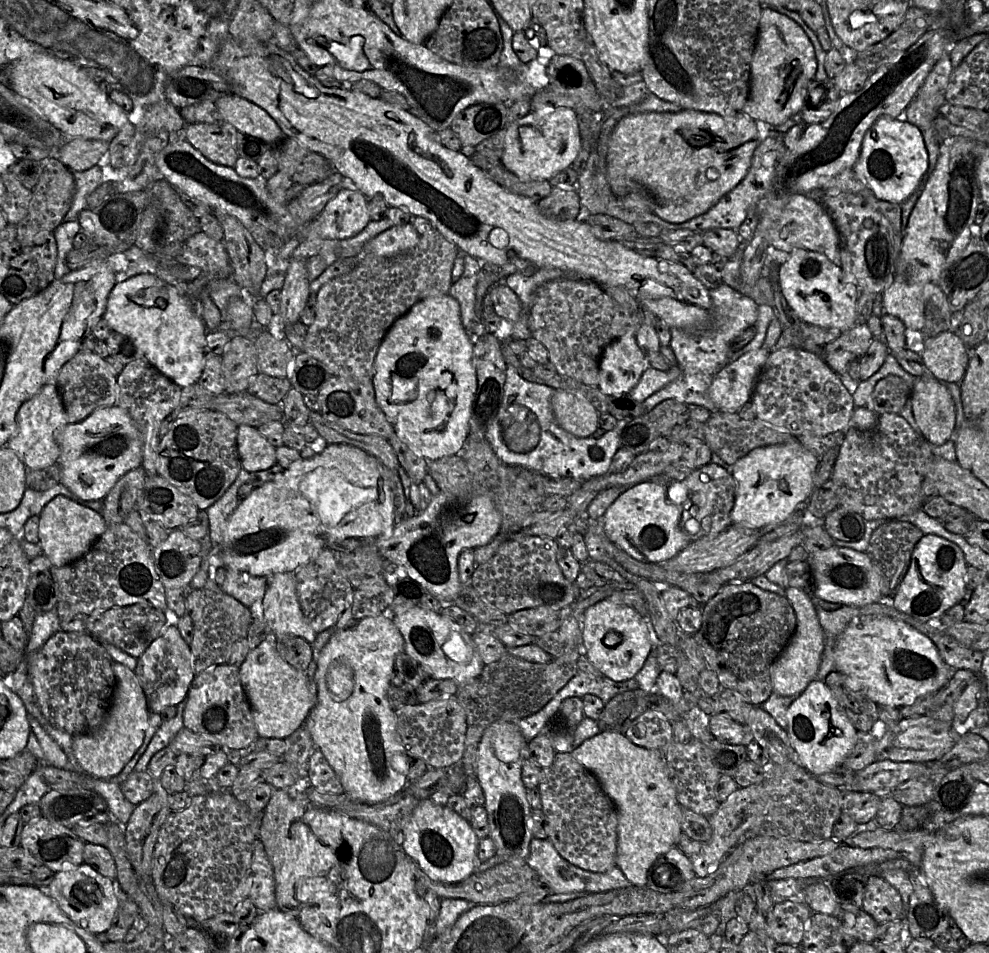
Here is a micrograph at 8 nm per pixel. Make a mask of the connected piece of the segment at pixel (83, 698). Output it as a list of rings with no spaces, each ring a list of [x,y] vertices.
[[[19,615],[1,622],[2,637],[17,651],[25,653],[27,672],[33,686],[37,704],[44,717],[56,728],[76,736],[93,731],[99,722],[105,718],[112,703],[116,677],[112,668],[113,661],[103,644],[88,633],[65,632],[59,630],[33,654],[26,655],[29,635],[25,631]]]

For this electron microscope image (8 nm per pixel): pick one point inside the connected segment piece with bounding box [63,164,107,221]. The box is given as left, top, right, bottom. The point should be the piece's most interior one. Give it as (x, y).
(86, 181)

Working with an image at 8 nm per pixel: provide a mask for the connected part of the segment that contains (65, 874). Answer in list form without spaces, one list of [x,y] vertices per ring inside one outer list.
[[[84,863],[66,864],[64,869],[55,872],[46,892],[69,918],[94,935],[106,933],[119,909],[119,898],[115,893],[114,881],[100,875]]]

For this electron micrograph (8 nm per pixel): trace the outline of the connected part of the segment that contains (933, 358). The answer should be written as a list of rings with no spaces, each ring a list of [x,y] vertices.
[[[951,331],[919,342],[927,373],[942,382],[960,383],[966,373],[971,350]]]

